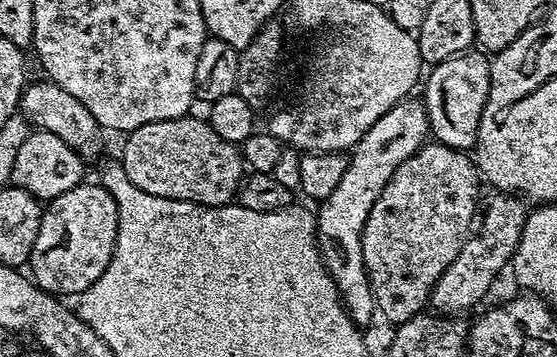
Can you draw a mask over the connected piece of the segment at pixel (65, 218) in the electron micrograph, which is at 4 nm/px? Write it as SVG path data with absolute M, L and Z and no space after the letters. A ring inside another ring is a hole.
M82 182L81 186L48 200L47 206L41 212L39 237L35 237L35 249L31 249L31 257L27 267L31 272L33 282L41 290L48 291L50 295L58 297L80 296L81 292L86 291L101 276L103 269L107 269L113 256L117 240L117 226L119 225L115 197L111 197L111 193L105 187L96 182L93 182L94 184L89 182Z

